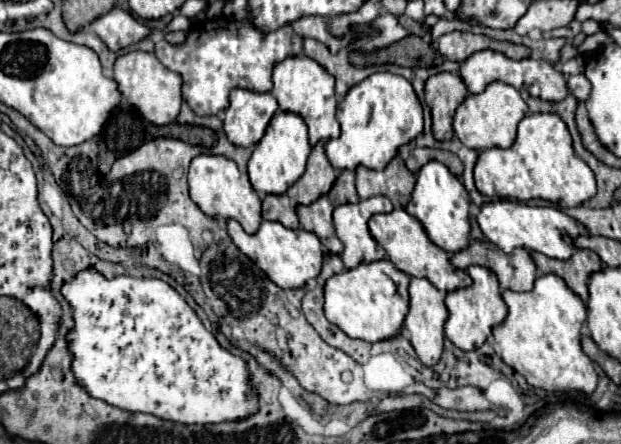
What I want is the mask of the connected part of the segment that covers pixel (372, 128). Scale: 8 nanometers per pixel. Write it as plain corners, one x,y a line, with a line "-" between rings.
375,72
351,86
339,100
337,120
341,124
341,136
325,144
331,166
335,170
355,170
357,166
383,170
399,146
415,140
423,130
423,108
407,78
391,72

